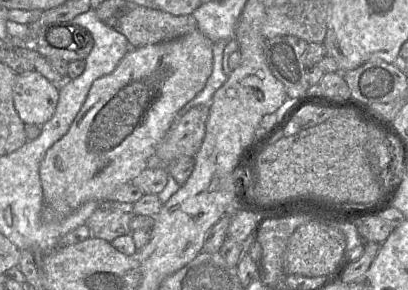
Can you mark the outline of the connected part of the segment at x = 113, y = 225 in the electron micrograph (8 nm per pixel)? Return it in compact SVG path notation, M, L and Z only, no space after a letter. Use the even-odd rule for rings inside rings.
M104 200L87 219L91 238L112 242L115 238L131 234L130 222L135 216L133 204Z

